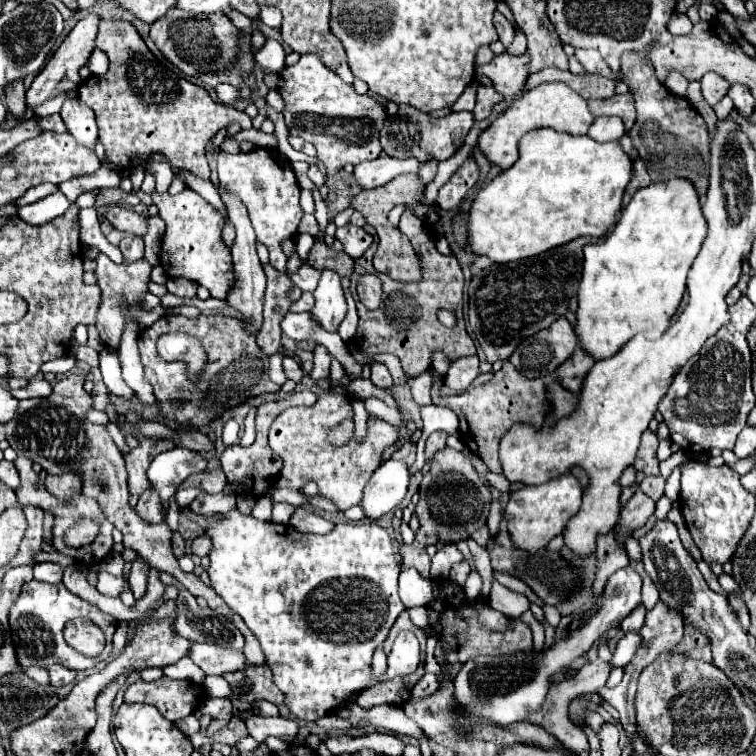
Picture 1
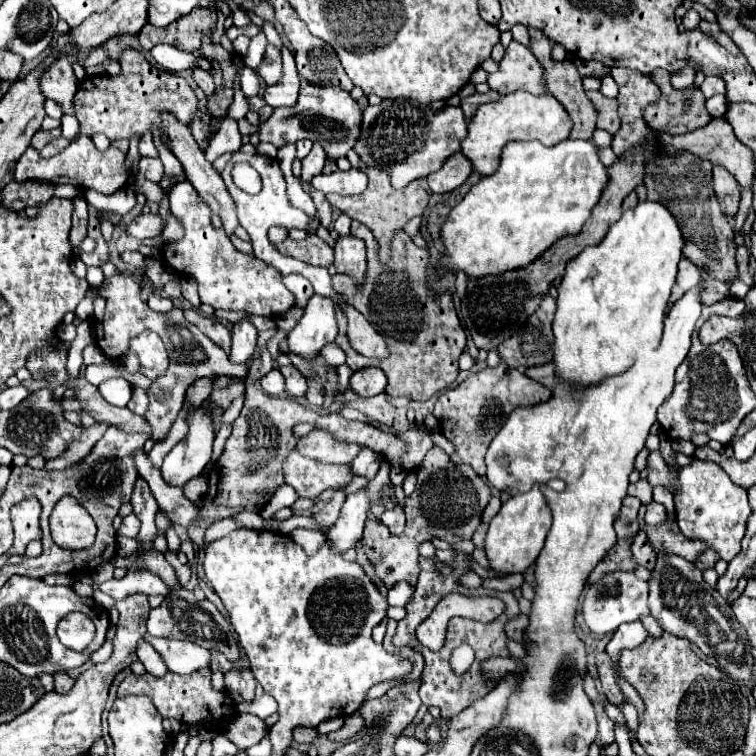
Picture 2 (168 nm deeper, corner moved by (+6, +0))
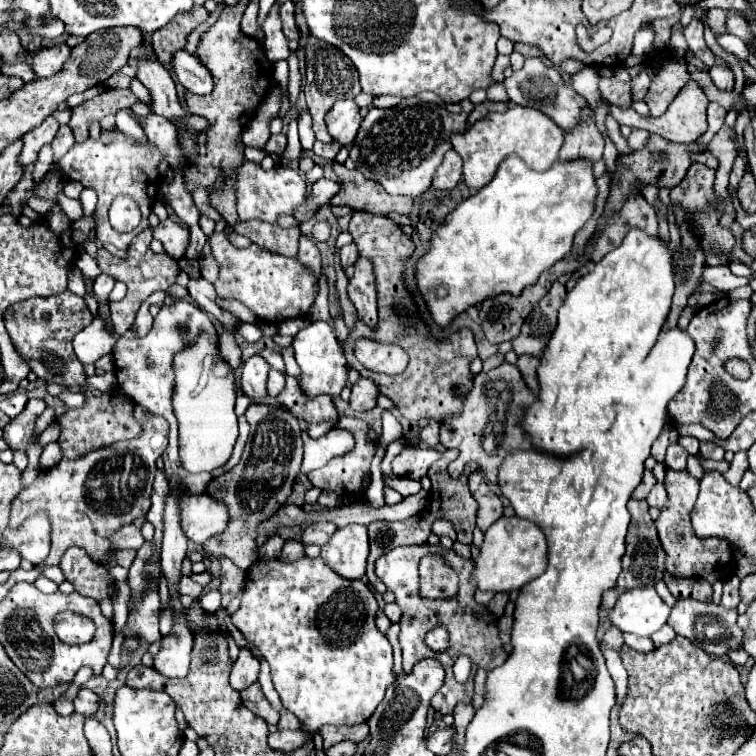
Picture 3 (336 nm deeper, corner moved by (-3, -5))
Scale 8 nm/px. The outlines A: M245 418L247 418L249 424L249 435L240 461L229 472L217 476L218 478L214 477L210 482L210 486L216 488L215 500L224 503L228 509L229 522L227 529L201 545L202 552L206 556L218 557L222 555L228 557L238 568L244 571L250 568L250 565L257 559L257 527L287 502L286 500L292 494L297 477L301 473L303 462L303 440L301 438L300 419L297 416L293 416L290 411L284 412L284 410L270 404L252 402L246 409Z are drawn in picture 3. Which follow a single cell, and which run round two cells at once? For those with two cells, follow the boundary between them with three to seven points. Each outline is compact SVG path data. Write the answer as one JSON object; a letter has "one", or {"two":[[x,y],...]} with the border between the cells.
{"A":"one"}

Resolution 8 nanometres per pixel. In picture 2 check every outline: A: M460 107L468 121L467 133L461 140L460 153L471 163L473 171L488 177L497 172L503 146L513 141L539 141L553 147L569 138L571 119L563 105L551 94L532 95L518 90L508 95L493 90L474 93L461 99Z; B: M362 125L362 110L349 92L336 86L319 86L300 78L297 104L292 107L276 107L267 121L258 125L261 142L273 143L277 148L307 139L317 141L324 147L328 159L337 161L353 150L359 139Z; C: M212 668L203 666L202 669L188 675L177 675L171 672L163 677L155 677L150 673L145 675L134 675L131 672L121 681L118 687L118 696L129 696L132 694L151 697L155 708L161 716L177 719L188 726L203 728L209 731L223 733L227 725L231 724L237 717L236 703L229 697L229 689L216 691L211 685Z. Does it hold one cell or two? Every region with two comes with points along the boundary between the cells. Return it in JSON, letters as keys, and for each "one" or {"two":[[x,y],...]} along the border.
{"A":{"two":[[502,96],[495,101],[483,102],[475,110],[469,122]]},"B":"one","C":"one"}

